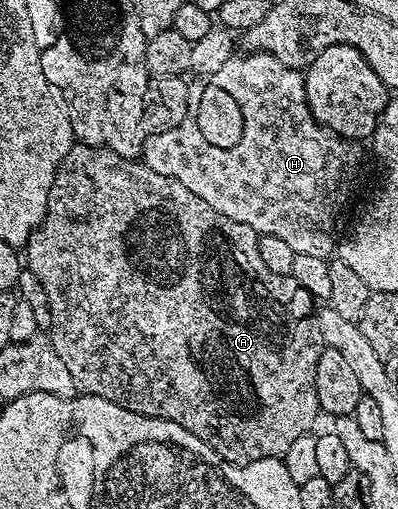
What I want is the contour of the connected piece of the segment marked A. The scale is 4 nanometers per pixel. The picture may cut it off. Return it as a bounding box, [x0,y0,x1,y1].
[23,144,323,465]

